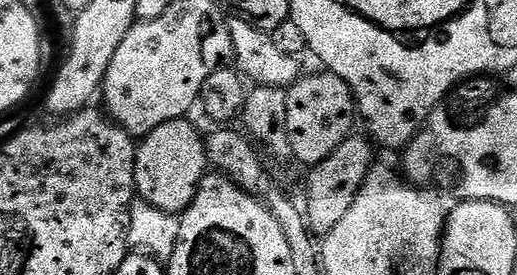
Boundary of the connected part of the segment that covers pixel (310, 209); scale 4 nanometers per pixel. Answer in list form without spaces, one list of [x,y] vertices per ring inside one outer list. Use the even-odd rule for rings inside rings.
[[[351,135],[343,139],[340,147],[332,151],[316,166],[309,170],[306,177],[306,205],[304,201],[304,216],[306,224],[315,234],[325,235],[344,219],[348,207],[352,207],[354,197],[362,188],[366,178],[370,176],[371,169],[375,168],[374,149],[371,138]],[[371,145],[371,146],[370,146]]]

